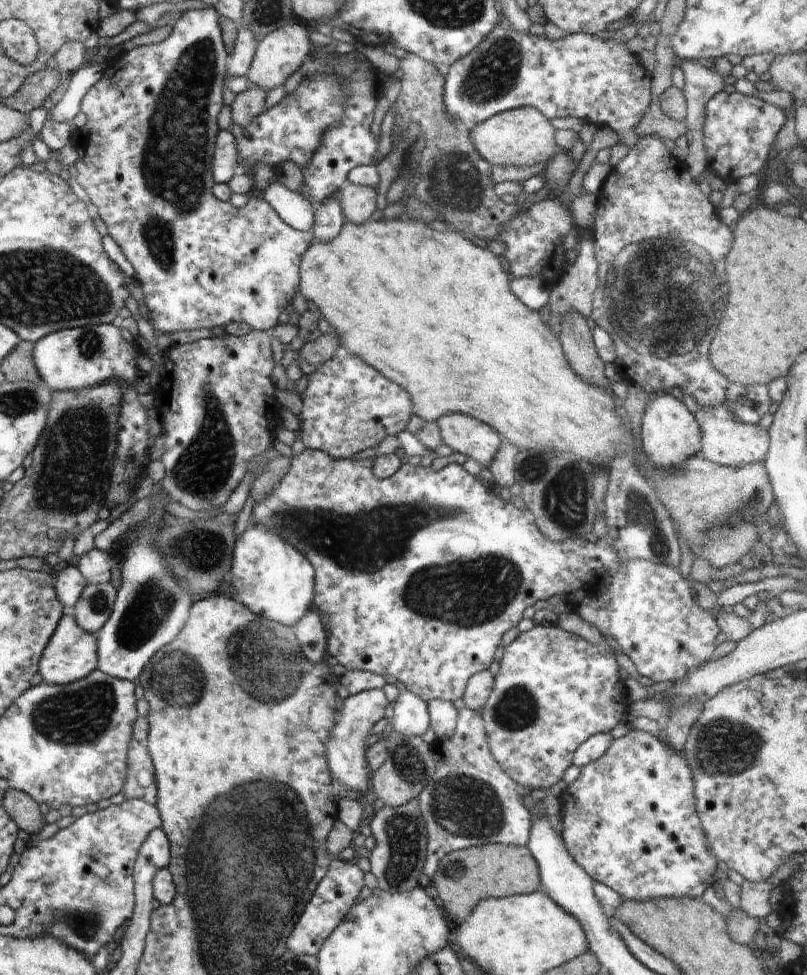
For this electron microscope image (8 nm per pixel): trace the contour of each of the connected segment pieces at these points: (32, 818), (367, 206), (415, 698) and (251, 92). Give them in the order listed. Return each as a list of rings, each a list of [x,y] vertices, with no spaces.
[[[8,789],[4,793],[4,806],[7,807],[7,813],[19,823],[20,828],[30,835],[40,834],[44,825],[48,824],[44,819],[46,806],[36,802],[24,791]]]
[[[346,182],[343,188],[334,194],[340,199],[346,221],[360,224],[379,215],[376,191],[373,187]]]
[[[410,689],[399,691],[394,703],[394,716],[388,722],[389,732],[423,735],[429,728],[428,703]]]
[[[252,84],[244,92],[236,94],[230,106],[233,122],[244,130],[256,116],[265,110],[266,95],[266,91]]]

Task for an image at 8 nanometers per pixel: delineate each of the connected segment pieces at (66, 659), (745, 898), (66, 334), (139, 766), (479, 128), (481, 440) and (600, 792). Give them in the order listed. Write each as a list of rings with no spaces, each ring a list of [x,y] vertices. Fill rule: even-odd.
[[[64,615],[64,622],[60,623],[60,630],[56,631],[56,638],[52,638],[52,646],[48,646],[48,654],[44,654],[44,670],[40,670],[43,681],[59,685],[70,684],[87,677],[94,672],[99,664],[99,643],[96,633],[84,630],[73,617]]]
[[[746,879],[741,884],[739,906],[750,916],[764,921],[772,910],[769,905],[769,896],[773,888],[774,885],[769,884],[767,881],[752,882]]]
[[[102,323],[71,329],[60,329],[34,343],[34,361],[41,380],[54,392],[80,390],[120,380],[119,385],[133,384],[136,378],[130,344],[122,338],[113,323]]]
[[[130,739],[127,752],[127,773],[122,792],[130,799],[142,799],[151,805],[157,804],[155,768],[147,746]]]
[[[520,107],[495,114],[471,129],[469,135],[480,156],[492,166],[532,166],[549,162],[558,152],[555,141],[557,129],[550,121],[536,108]]]
[[[444,414],[436,422],[446,446],[466,454],[468,459],[473,458],[483,467],[492,462],[504,442],[492,427],[467,414]]]
[[[633,728],[621,738],[613,739],[608,750],[594,762],[581,768],[581,774],[570,784],[568,790],[561,796],[561,836],[566,843],[572,858],[586,871],[593,881],[601,882],[608,888],[617,892],[622,898],[640,901],[666,897],[700,897],[708,886],[715,884],[714,871],[717,858],[708,854],[708,842],[706,841],[700,819],[696,816],[694,796],[694,783],[687,760],[674,752],[667,743],[647,733]]]

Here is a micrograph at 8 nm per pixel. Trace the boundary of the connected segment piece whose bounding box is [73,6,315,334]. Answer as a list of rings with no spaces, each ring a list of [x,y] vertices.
[[[212,6],[202,9],[190,9],[173,23],[173,31],[168,38],[160,43],[142,45],[118,57],[106,60],[107,66],[102,78],[97,80],[91,90],[88,90],[81,100],[81,111],[86,116],[86,124],[75,130],[74,147],[77,152],[74,168],[80,186],[90,196],[100,218],[108,228],[108,234],[118,244],[122,254],[134,267],[134,278],[142,288],[143,301],[148,307],[150,323],[156,334],[170,334],[176,330],[196,330],[196,328],[225,327],[230,322],[246,322],[248,326],[259,331],[271,332],[278,324],[280,313],[288,304],[292,304],[294,294],[299,290],[299,264],[306,249],[315,238],[308,232],[292,228],[283,221],[278,213],[266,202],[250,193],[244,206],[235,207],[228,202],[222,202],[213,195],[213,152],[219,131],[217,123],[218,113],[222,110],[222,90],[225,86],[229,53],[225,49],[221,31],[219,12]]]

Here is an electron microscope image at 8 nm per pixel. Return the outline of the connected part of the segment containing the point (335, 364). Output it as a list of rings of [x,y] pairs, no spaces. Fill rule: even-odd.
[[[341,353],[324,361],[316,372],[309,375],[307,390],[301,393],[303,402],[298,415],[302,422],[302,442],[306,449],[318,449],[335,459],[347,459],[360,454],[366,448],[379,446],[385,436],[406,430],[412,413],[412,403],[407,390],[384,378],[376,369],[362,362],[354,355]]]

